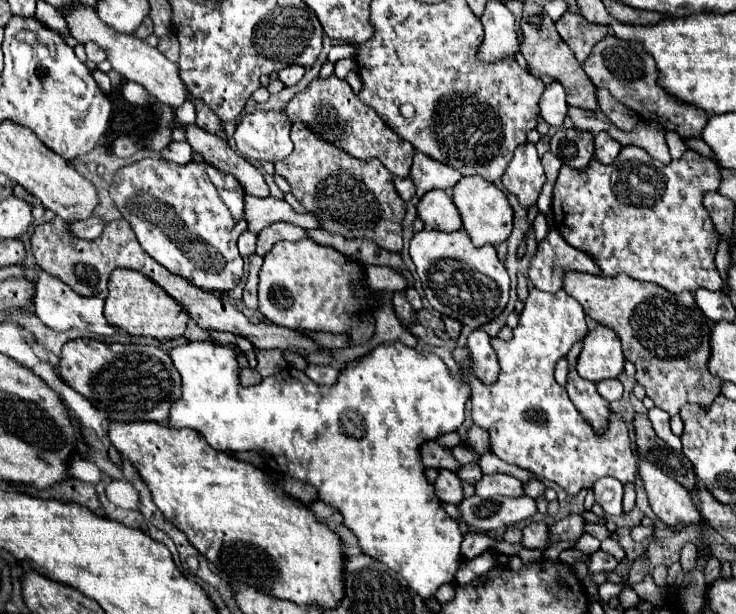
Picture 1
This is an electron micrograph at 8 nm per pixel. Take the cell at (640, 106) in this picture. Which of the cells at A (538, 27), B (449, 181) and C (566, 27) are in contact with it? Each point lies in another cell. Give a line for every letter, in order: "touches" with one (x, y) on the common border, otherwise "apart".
A: touches (588, 76)
B: apart
C: touches (594, 46)

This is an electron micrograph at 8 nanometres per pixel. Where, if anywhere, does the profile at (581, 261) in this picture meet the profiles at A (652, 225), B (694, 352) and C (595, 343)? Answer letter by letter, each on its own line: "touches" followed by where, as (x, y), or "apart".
A: touches (579, 250)
B: touches (579, 272)
C: apart

